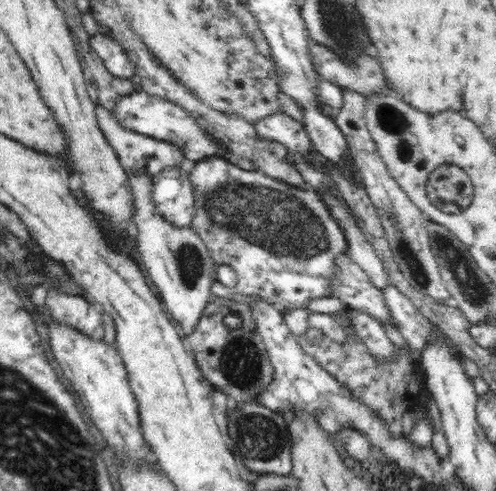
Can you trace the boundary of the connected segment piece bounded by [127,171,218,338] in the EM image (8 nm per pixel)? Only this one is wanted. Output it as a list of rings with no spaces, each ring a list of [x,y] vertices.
[[[130,171],[127,175],[127,183],[131,186],[133,196],[133,208],[135,208],[133,221],[138,230],[136,234],[138,252],[150,280],[158,290],[158,296],[163,302],[165,311],[171,318],[178,321],[184,330],[185,337],[188,338],[205,313],[209,301],[214,297],[212,284],[215,281],[210,276],[218,264],[212,259],[202,237],[198,236],[192,226],[178,227],[166,221],[162,213],[158,213],[158,207],[151,196],[152,180],[153,176],[146,171],[133,173]]]

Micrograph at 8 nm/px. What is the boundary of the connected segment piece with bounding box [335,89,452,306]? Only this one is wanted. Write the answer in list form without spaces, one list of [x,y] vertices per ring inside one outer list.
[[[342,89],[342,95],[344,95],[344,105],[338,110],[335,123],[346,137],[349,156],[352,156],[361,185],[369,194],[374,208],[379,214],[380,222],[385,230],[396,264],[398,264],[400,271],[404,273],[407,282],[418,292],[432,298],[437,304],[445,304],[445,306],[452,304],[451,295],[448,293],[438,263],[432,254],[430,246],[432,237],[429,236],[428,229],[426,229],[428,222],[431,222],[431,220],[410,200],[410,197],[401,189],[397,180],[394,180],[366,126],[364,112],[366,112],[369,98],[348,89]]]

